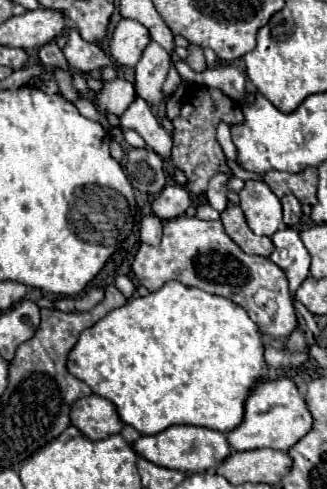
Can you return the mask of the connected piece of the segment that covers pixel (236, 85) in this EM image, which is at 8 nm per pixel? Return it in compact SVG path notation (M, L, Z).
M176 54L174 56L174 64L176 70L180 72L180 76L192 84L202 84L208 88L218 88L220 92L224 92L228 98L242 102L244 94L246 94L246 74L242 68L234 66L234 64L224 64L224 66L216 66L216 68L208 68L202 74L196 74L194 70L190 70L190 66L182 60L178 60Z

